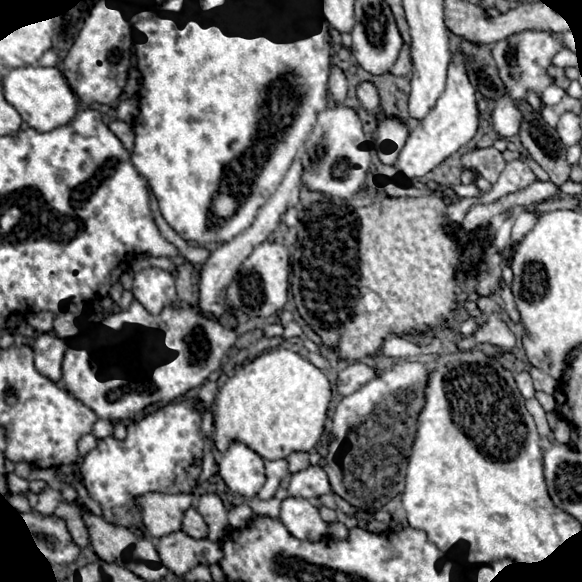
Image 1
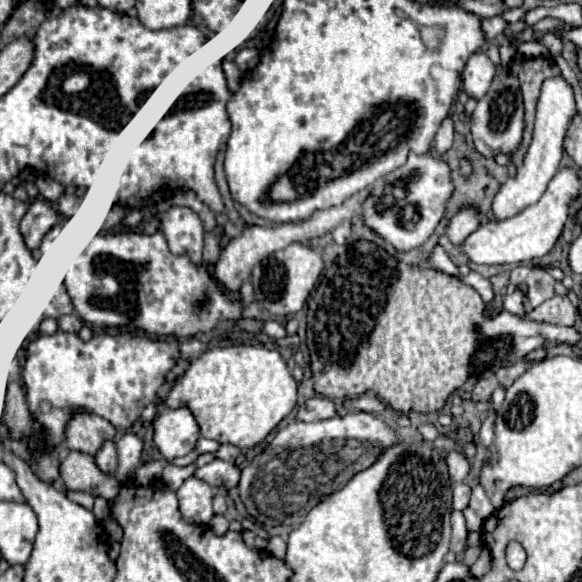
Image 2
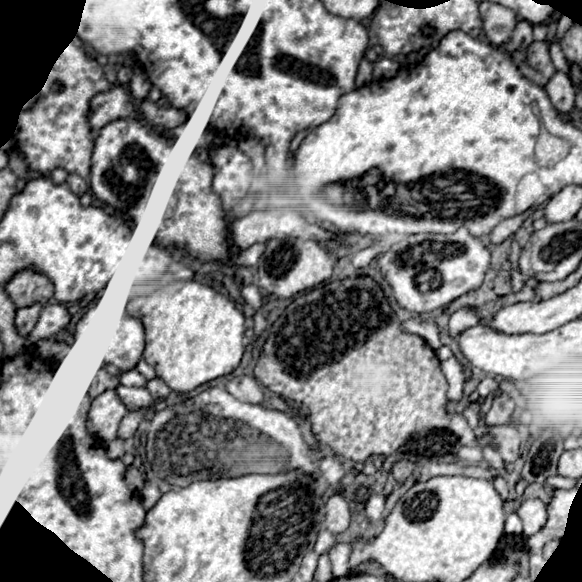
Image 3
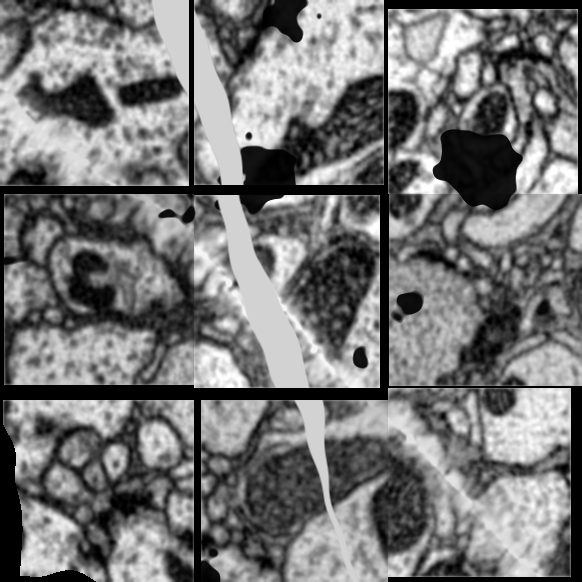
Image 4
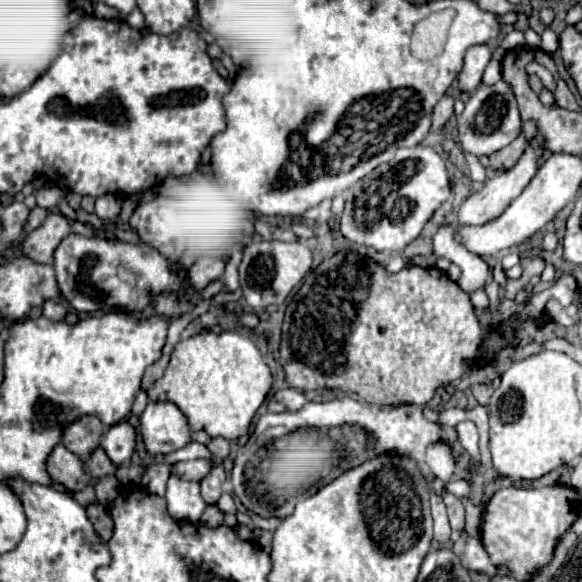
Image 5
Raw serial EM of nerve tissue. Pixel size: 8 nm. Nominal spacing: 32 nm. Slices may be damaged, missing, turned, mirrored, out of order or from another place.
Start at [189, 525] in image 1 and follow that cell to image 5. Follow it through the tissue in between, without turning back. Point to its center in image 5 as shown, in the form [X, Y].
[99, 465]

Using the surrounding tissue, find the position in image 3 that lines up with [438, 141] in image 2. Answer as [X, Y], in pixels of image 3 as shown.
[492, 233]

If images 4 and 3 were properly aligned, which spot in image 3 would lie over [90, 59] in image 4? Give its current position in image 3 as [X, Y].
[270, 12]

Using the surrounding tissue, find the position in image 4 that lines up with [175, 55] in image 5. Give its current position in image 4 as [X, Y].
[147, 47]

